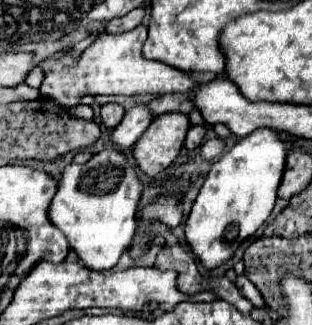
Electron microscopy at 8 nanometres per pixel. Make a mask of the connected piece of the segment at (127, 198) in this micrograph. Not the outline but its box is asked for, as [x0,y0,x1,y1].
[51,149,143,271]

